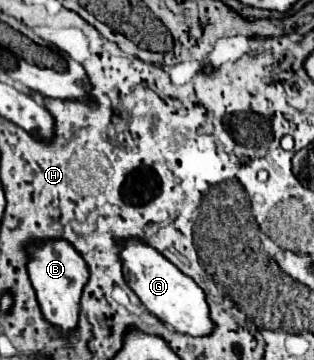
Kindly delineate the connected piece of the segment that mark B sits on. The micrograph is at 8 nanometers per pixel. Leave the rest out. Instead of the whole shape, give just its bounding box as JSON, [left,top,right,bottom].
[24,240,90,332]

